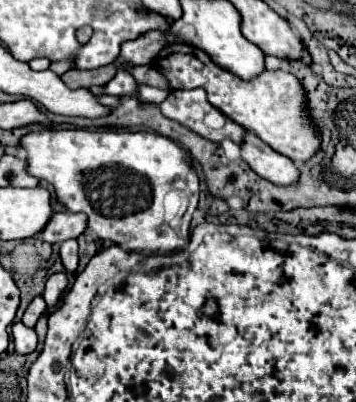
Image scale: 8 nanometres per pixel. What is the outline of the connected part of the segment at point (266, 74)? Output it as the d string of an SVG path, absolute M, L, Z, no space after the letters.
M170 42L166 48L162 48L152 66L168 80L170 90L192 90L202 86L208 92L208 100L214 108L218 108L236 124L244 126L248 132L260 136L268 146L288 156L290 160L304 162L314 156L320 144L320 136L306 112L304 92L294 74L286 70L264 70L250 80L242 80L234 72L214 64L212 58L208 58L200 48L180 42Z

